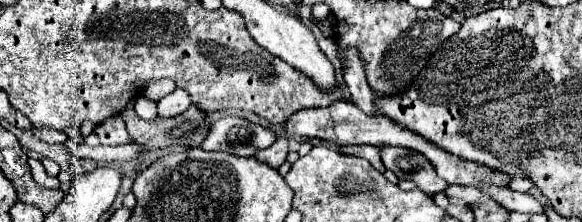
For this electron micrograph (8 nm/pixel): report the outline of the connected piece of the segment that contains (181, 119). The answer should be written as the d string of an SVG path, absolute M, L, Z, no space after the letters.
M132 98L123 108L121 116L127 124L127 132L129 132L129 142L131 144L139 144L147 150L157 150L157 148L169 148L169 146L201 146L201 142L205 140L207 132L209 132L209 124L205 122L205 112L201 112L195 106L189 106L187 112L173 116L173 118L155 118L151 122L141 120L135 114L134 104L135 99Z

